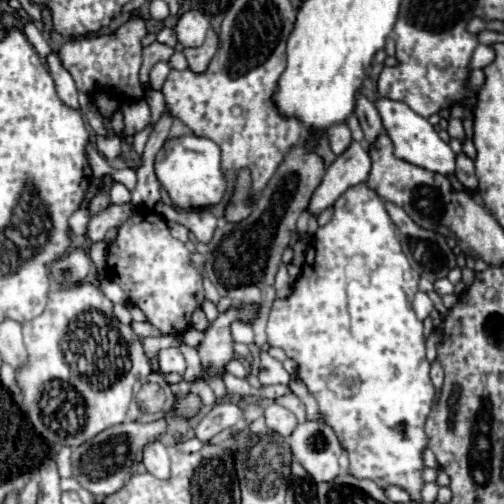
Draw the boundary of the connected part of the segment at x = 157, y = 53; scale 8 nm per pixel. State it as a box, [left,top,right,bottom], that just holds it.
[142,42,174,70]

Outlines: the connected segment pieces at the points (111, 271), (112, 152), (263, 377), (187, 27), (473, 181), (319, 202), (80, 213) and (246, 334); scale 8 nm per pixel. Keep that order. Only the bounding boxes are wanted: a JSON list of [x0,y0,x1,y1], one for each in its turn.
[[106,208,204,334],[96,136,122,160],[258,348,290,384],[174,10,210,46],[456,154,478,194],[308,142,370,216],[69,208,92,234],[232,324,254,344]]

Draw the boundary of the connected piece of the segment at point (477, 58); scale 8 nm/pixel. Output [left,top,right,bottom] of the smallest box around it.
[470,44,494,68]

